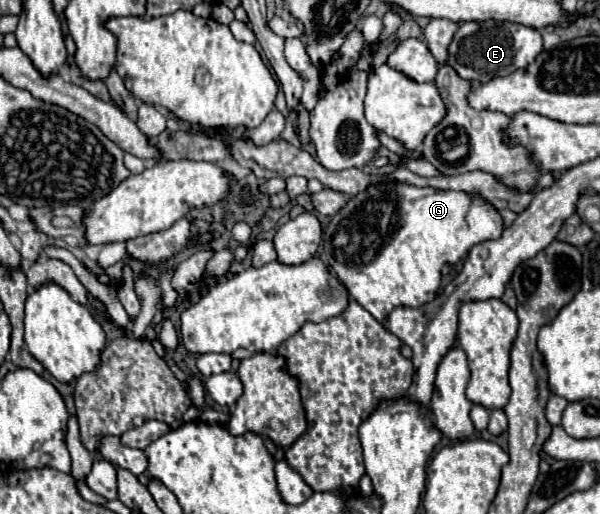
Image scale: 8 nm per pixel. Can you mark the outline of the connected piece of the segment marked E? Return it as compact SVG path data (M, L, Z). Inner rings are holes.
M463 22L449 46L449 62L461 78L479 80L481 84L509 76L511 72L525 68L543 50L543 38L535 28L513 22Z

